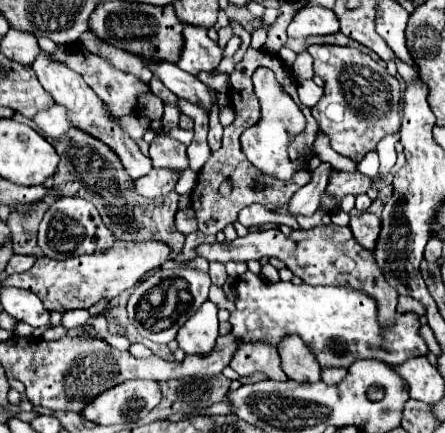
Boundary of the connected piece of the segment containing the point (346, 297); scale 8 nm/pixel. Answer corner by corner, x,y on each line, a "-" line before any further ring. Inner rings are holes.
252,272
242,274
236,280
236,290
238,290
238,302
236,302
236,312
230,314
230,324
232,324
232,334
236,334
236,338
240,342
268,342
272,346
280,346
280,342
292,334
300,336
306,346
310,348
310,352
314,354
314,358
318,360
318,364
322,368
348,368
352,366
352,362
358,360
380,360
380,362
388,362
388,364
402,364
404,360
412,358
412,356
420,356
426,354
428,348
422,340
422,336
418,334
418,316
408,312
398,316
396,324
386,330
386,334
382,334
378,320
376,320
376,302
362,294
356,292
352,288
342,288
342,286
310,286
310,284
292,284
292,282
268,282
262,276
256,276

